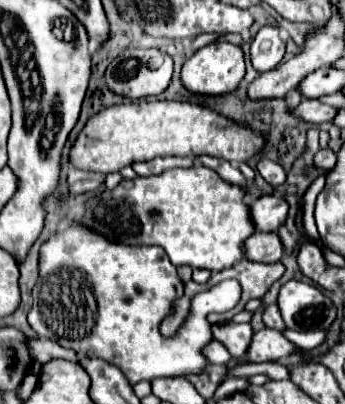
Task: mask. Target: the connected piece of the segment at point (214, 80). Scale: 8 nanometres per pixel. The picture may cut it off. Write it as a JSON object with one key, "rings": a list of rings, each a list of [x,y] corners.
{"rings":[[[212,42],[200,48],[182,66],[182,84],[188,92],[194,92],[194,94],[220,96],[236,90],[242,78],[244,78],[244,54],[240,46],[234,46],[228,42]]]}

